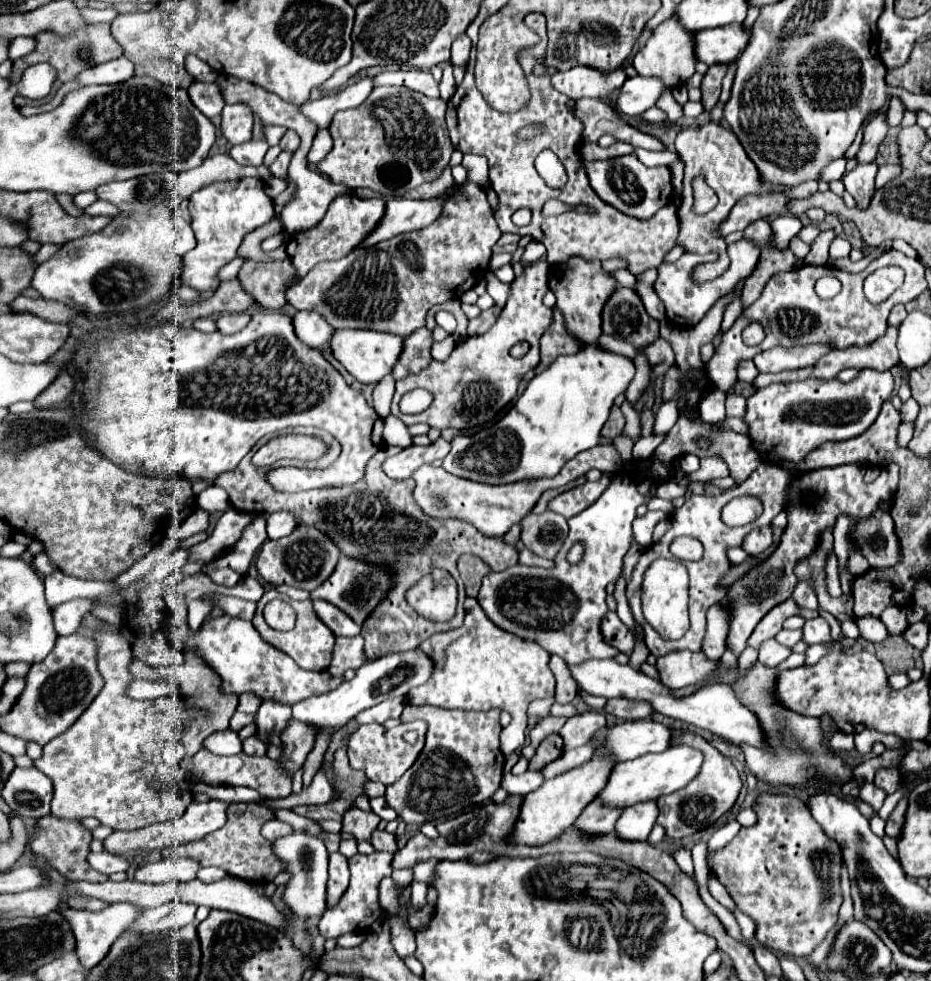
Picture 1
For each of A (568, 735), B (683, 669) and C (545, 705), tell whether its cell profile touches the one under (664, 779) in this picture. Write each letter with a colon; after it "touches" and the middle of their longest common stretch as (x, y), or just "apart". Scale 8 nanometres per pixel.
A: apart
B: apart
C: apart

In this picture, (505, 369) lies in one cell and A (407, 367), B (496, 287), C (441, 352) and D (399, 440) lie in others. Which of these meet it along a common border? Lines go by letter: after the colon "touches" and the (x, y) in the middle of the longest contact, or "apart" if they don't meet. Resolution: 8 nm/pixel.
A: touches (415, 373)
B: touches (507, 296)
C: touches (448, 357)
D: touches (399, 418)

